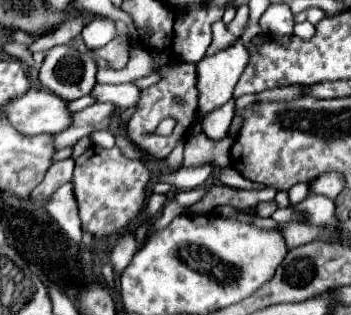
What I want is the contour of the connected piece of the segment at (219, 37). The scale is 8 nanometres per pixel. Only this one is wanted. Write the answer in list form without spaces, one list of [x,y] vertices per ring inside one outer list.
[[[223,20],[216,21],[212,25],[213,38],[210,47],[206,52],[206,56],[213,55],[218,50],[228,47],[236,39],[233,34],[228,32],[226,26],[227,25]]]

